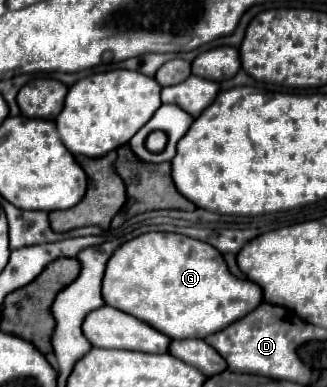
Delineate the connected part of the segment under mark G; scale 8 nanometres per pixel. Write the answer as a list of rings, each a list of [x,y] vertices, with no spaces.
[[[147,232],[121,244],[107,262],[101,294],[105,304],[147,322],[171,339],[204,339],[243,318],[263,300],[257,284],[239,280],[227,270],[217,248],[171,232]]]

